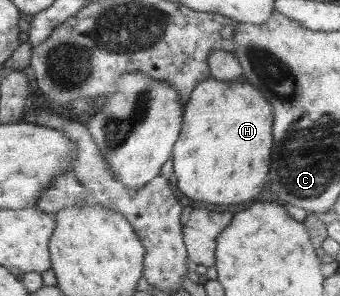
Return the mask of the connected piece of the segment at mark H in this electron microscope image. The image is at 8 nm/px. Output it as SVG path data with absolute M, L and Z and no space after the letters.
M209 75L198 81L182 107L179 137L170 157L175 187L185 198L213 205L251 201L268 181L271 119L271 106L245 78L226 82Z

